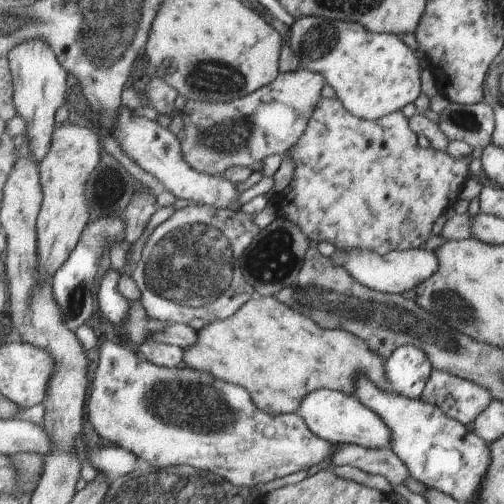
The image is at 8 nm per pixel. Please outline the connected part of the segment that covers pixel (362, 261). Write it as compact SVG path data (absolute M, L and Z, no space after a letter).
M418 249L392 250L384 255L375 254L373 251L339 251L331 255L334 265L345 267L348 273L363 286L382 293L400 295L405 290L415 289L423 281L433 276L438 269L437 255L433 250Z

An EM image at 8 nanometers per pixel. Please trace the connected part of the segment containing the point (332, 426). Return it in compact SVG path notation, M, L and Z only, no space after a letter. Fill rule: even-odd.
M321 389L312 392L301 403L299 414L305 419L320 439L325 439L334 444L347 443L360 446L364 449L389 448L390 430L386 423L374 413L364 407L354 396L333 389Z

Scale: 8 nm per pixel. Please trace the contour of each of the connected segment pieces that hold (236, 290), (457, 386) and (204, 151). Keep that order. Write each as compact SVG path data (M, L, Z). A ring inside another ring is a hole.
M193 204L180 208L172 217L161 223L147 240L141 260L137 262L131 274L141 292L141 301L145 304L147 312L156 319L157 304L163 298L167 298L175 304L180 304L177 308L181 308L179 314L181 318L183 312L189 312L189 316L185 316L185 323L200 318L209 324L233 316L244 304L255 298L257 296L255 288L247 282L239 269L242 254L260 231L257 224L253 222L254 217L241 209L220 209L209 205L194 206Z
M432 369L417 399L441 408L443 414L465 427L486 409L493 396L478 383Z
M300 66L297 70L280 73L275 82L257 92L231 102L187 101L182 110L185 158L201 172L223 175L232 166L250 167L257 162L267 162L269 155L284 155L307 132L322 100L325 83L324 74Z

